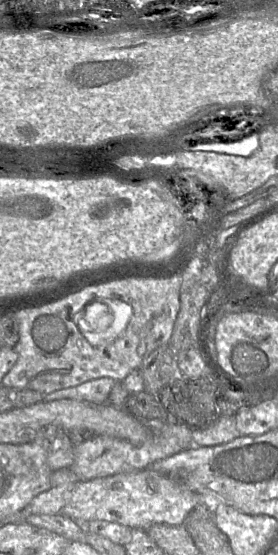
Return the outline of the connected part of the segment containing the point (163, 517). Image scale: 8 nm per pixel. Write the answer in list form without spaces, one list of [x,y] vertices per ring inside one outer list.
[[[145,468],[131,473],[79,481],[62,514],[81,524],[103,520],[131,529],[146,530],[155,524],[183,525],[190,512],[203,501],[200,494],[175,485],[162,473]]]

